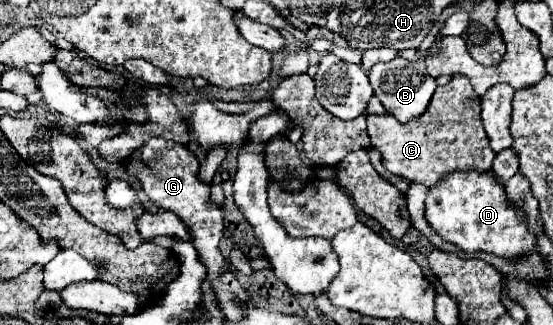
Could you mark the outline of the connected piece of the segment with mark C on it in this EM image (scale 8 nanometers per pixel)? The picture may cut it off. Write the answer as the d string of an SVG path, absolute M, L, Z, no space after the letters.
M454 75L448 85L438 87L428 111L412 123L402 125L392 115L368 115L366 123L372 147L382 153L384 167L412 183L432 187L454 169L492 169L496 153L490 149L480 121L480 97L464 75Z

